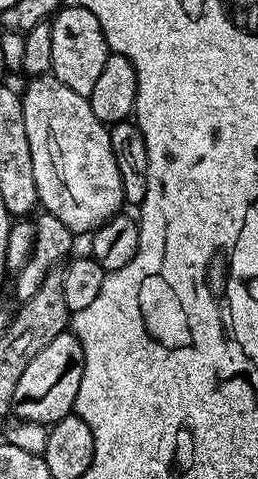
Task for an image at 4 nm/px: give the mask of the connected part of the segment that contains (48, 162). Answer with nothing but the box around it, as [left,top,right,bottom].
[21,73,124,233]

